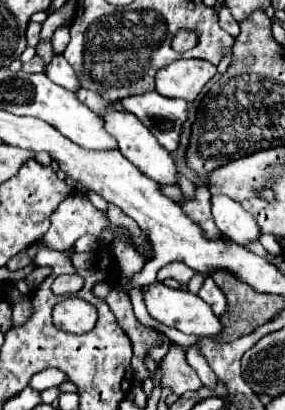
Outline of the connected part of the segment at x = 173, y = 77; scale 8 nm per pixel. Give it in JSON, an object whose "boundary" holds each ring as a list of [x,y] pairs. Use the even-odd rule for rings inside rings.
{"boundary":[[[179,59],[159,71],[157,93],[163,97],[181,97],[185,101],[193,101],[215,73],[217,67],[213,63],[201,59]]]}

